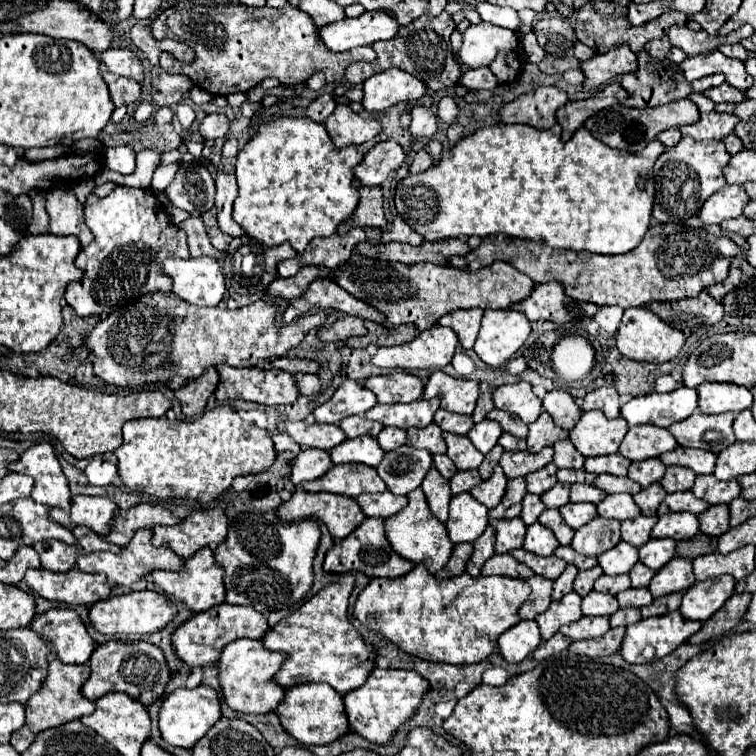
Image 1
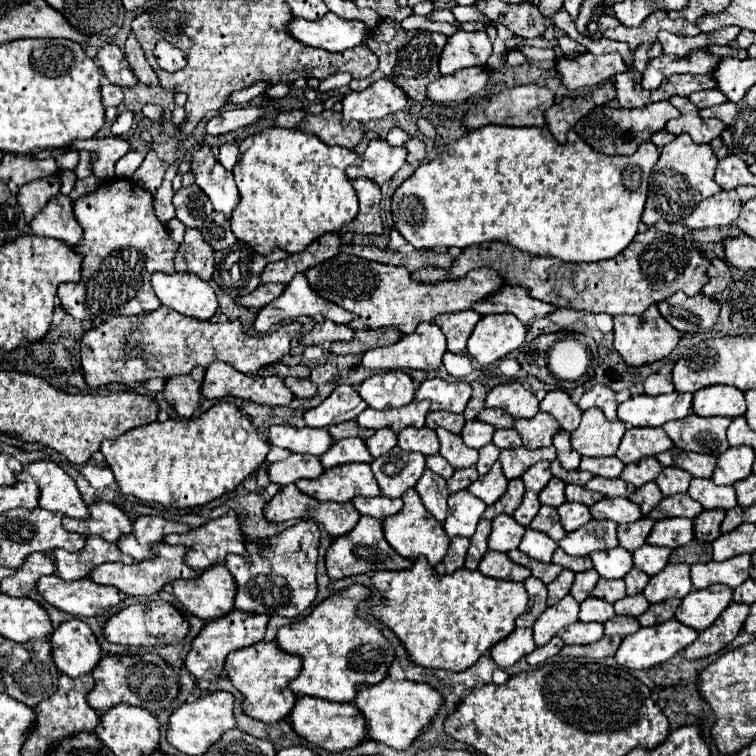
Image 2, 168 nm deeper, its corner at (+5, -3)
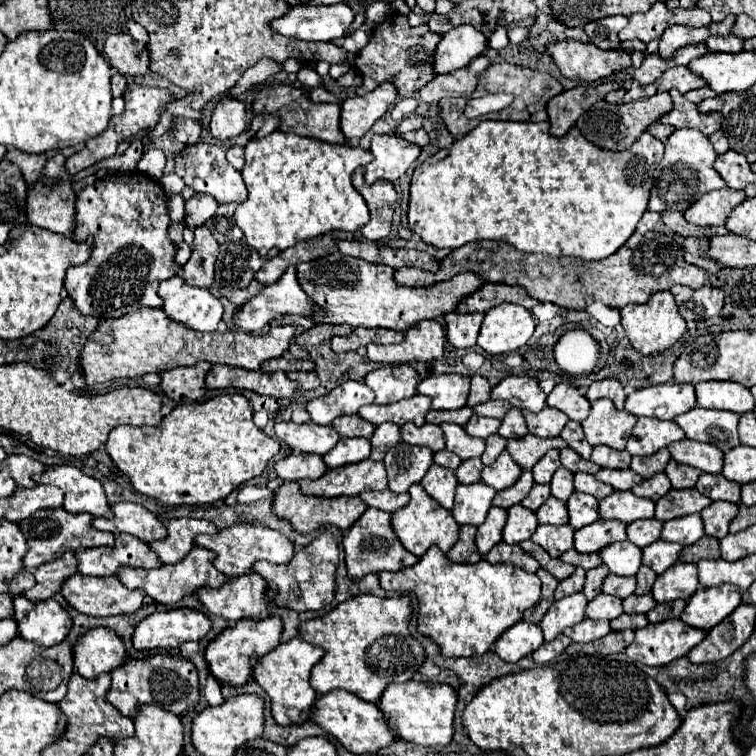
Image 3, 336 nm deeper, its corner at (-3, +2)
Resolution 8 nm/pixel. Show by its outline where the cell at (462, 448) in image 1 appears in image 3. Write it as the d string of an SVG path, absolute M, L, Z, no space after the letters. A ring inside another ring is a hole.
M441 423L443 435L447 449L457 453L461 459L471 459L471 457L481 457L485 451L485 441L477 437L469 437L463 427L453 425L453 423Z

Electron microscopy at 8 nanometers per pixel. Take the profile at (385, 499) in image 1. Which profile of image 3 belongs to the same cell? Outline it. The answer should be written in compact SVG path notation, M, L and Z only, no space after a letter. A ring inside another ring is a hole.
M365 491L359 495L367 507L375 507L387 513L395 513L397 509L409 503L409 493L393 493L393 491Z

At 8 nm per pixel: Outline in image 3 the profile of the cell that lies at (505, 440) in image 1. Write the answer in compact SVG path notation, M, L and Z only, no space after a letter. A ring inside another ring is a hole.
M511 409L509 415L503 417L501 427L499 427L499 435L505 439L517 439L517 437L527 435L527 423L521 415L521 409Z

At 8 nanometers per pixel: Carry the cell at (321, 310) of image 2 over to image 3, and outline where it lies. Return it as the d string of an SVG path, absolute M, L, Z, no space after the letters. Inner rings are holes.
M289 267L277 283L267 285L265 291L247 301L241 307L241 311L235 313L233 323L245 331L261 331L275 317L289 313L305 317L319 313L317 307L313 307L311 299L301 289L301 285L297 283L295 267Z

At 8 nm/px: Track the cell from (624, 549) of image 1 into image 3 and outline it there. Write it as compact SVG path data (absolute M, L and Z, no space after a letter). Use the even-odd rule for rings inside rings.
M631 541L611 543L599 551L603 563L615 575L635 575L641 567L641 549Z

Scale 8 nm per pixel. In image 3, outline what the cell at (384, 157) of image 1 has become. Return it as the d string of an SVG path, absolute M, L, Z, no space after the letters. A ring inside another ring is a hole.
M391 133L391 135L375 135L371 141L371 153L375 159L365 167L365 181L367 183L373 183L377 179L395 181L419 157L421 147Z

